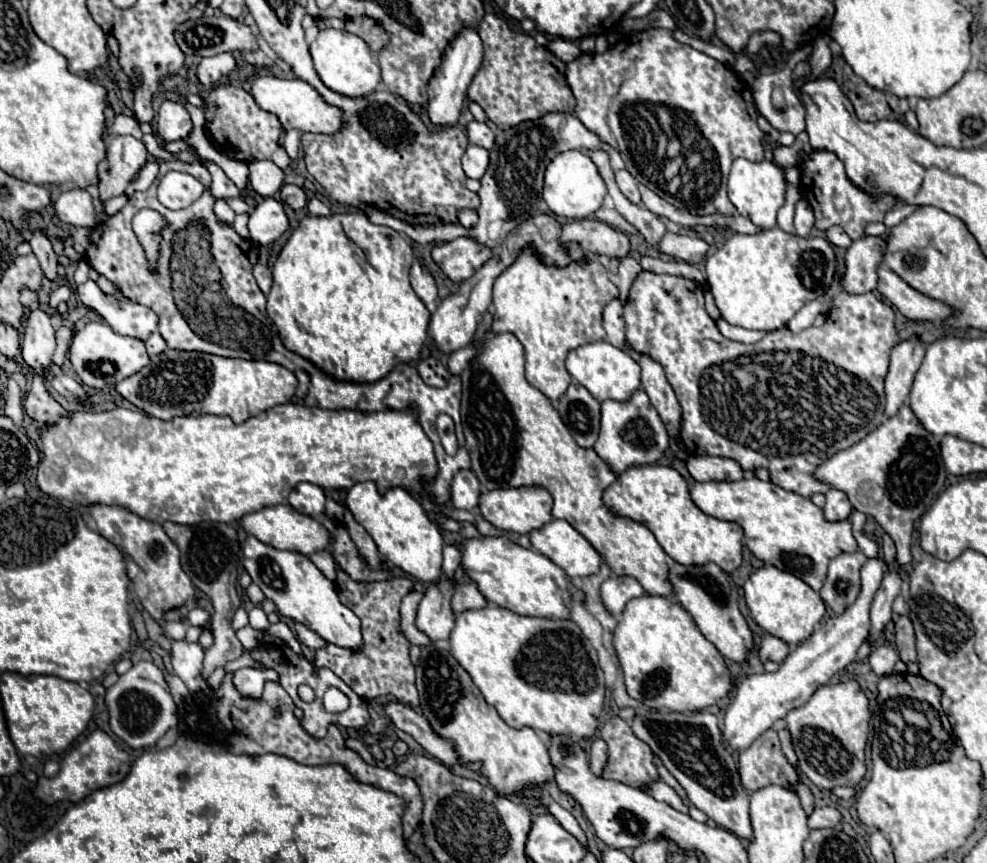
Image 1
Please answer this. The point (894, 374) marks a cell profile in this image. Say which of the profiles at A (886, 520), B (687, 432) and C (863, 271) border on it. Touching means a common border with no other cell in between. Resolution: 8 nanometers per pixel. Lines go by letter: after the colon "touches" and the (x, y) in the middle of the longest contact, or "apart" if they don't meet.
A: touches (897, 411)
B: touches (885, 377)
C: apart

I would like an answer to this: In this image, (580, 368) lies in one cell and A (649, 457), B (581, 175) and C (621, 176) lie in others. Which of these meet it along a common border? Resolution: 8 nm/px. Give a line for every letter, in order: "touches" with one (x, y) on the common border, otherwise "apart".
A: touches (621, 401)
B: apart
C: apart

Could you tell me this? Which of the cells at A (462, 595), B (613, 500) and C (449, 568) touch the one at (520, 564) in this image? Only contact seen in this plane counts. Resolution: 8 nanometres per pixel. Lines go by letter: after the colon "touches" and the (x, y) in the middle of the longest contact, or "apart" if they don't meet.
A: touches (480, 592)
B: apart
C: touches (460, 556)

